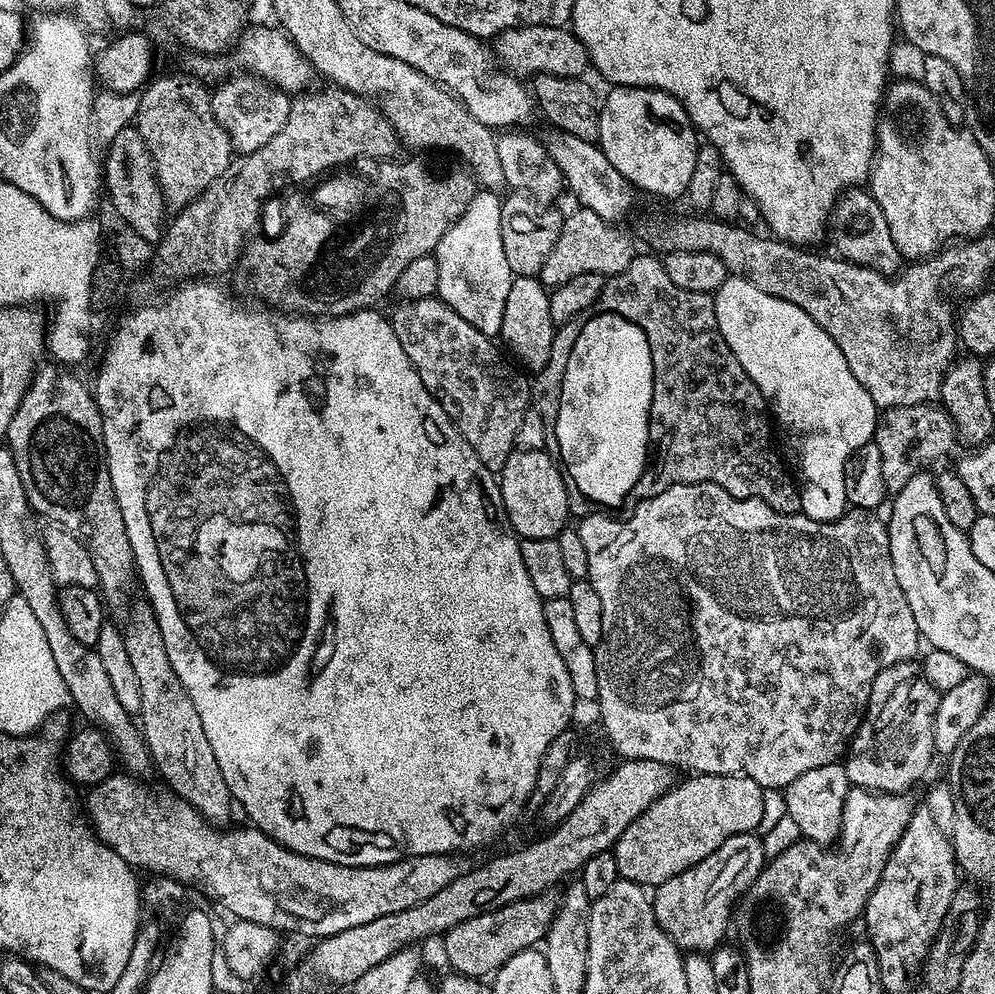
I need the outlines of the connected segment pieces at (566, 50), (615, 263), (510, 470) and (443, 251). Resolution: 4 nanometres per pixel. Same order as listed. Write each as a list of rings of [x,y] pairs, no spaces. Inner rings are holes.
[[[526,26],[525,28],[511,28],[495,37],[494,56],[500,68],[520,78],[534,76],[574,76],[580,78],[585,75],[584,71],[589,71],[590,68],[588,52],[576,37],[576,33],[567,27]]]
[[[577,207],[575,211],[564,216],[558,242],[554,242],[554,250],[550,250],[546,263],[542,265],[538,279],[548,290],[562,286],[562,282],[570,282],[570,278],[577,274],[602,274],[605,278],[616,276],[634,259],[633,237],[616,228],[620,226],[598,218],[598,214],[589,208]]]
[[[514,450],[498,474],[498,483],[504,509],[517,536],[526,540],[550,540],[559,536],[560,531],[569,523],[568,491],[564,485],[564,475],[547,451]]]
[[[492,190],[477,191],[476,197],[466,206],[466,210],[442,234],[435,250],[438,266],[439,299],[454,310],[474,330],[489,338],[500,336],[506,296],[513,279],[506,254],[502,250],[502,230],[500,229],[501,197]],[[497,196],[497,197],[496,197]]]

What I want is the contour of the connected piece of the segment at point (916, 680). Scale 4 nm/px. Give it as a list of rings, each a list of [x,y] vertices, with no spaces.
[[[912,662],[895,664],[874,678],[868,709],[864,711],[864,719],[856,729],[856,735],[853,736],[843,761],[849,785],[889,794],[904,794],[915,780],[923,778],[924,771],[931,766],[932,756],[936,752],[933,716],[936,714],[938,692],[931,681],[921,675],[917,665],[916,668],[914,665]]]

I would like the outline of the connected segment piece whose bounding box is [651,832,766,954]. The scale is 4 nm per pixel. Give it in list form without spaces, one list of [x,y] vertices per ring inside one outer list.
[[[747,832],[726,838],[710,858],[702,858],[690,870],[670,878],[655,889],[651,897],[658,926],[685,953],[711,953],[721,943],[724,931],[729,931],[734,905],[744,891],[758,878],[766,859],[759,835]]]

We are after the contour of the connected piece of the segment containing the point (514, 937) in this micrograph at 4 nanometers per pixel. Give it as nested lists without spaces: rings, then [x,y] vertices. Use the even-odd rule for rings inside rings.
[[[548,894],[532,896],[529,900],[519,900],[493,912],[478,914],[478,918],[458,922],[458,926],[442,936],[444,956],[452,967],[449,969],[462,976],[488,978],[499,972],[514,954],[536,948],[548,935],[548,927],[552,925],[552,918],[558,907],[557,901],[552,901],[550,897]]]

